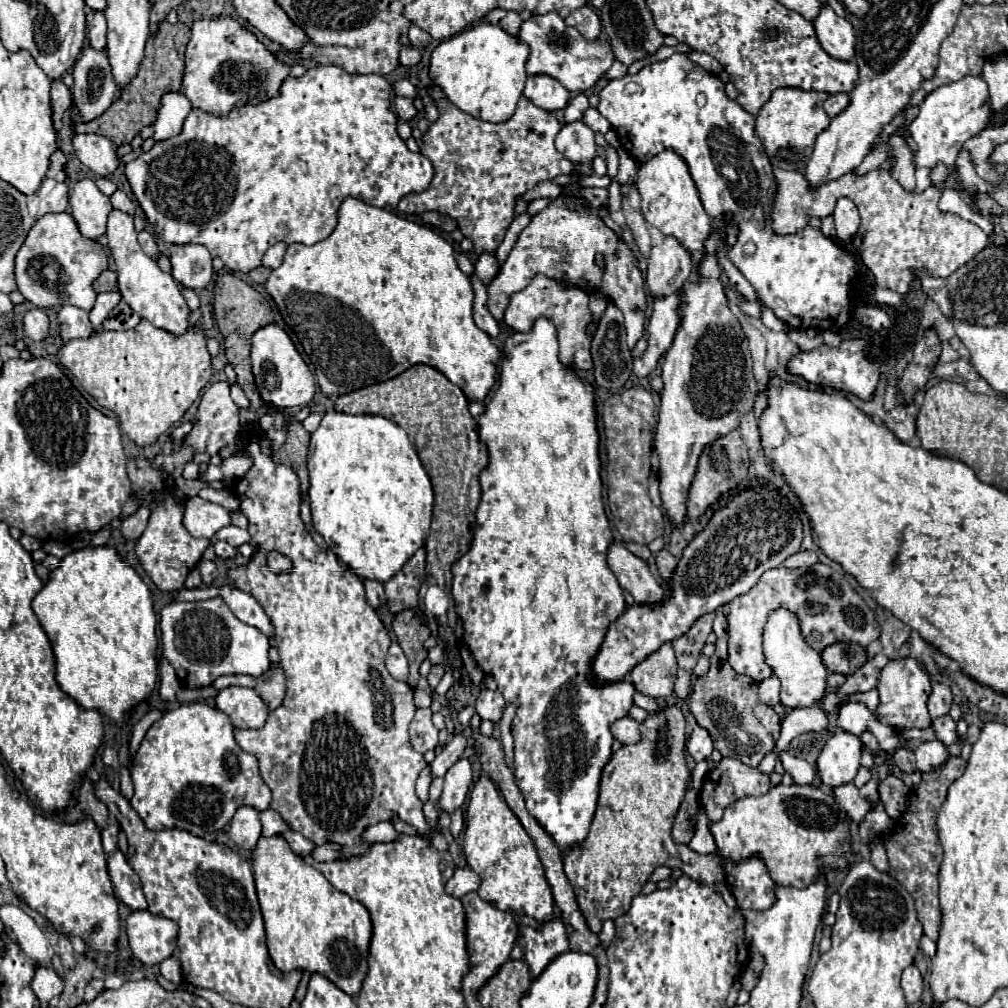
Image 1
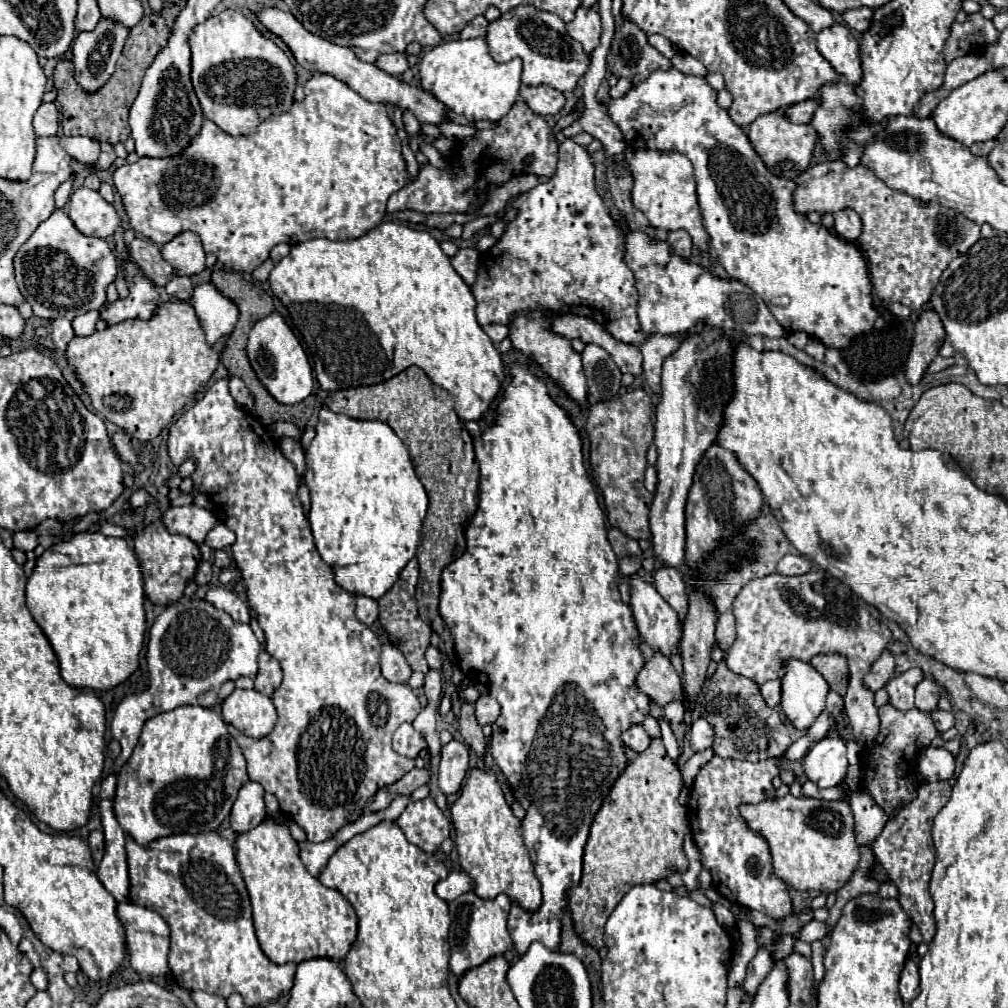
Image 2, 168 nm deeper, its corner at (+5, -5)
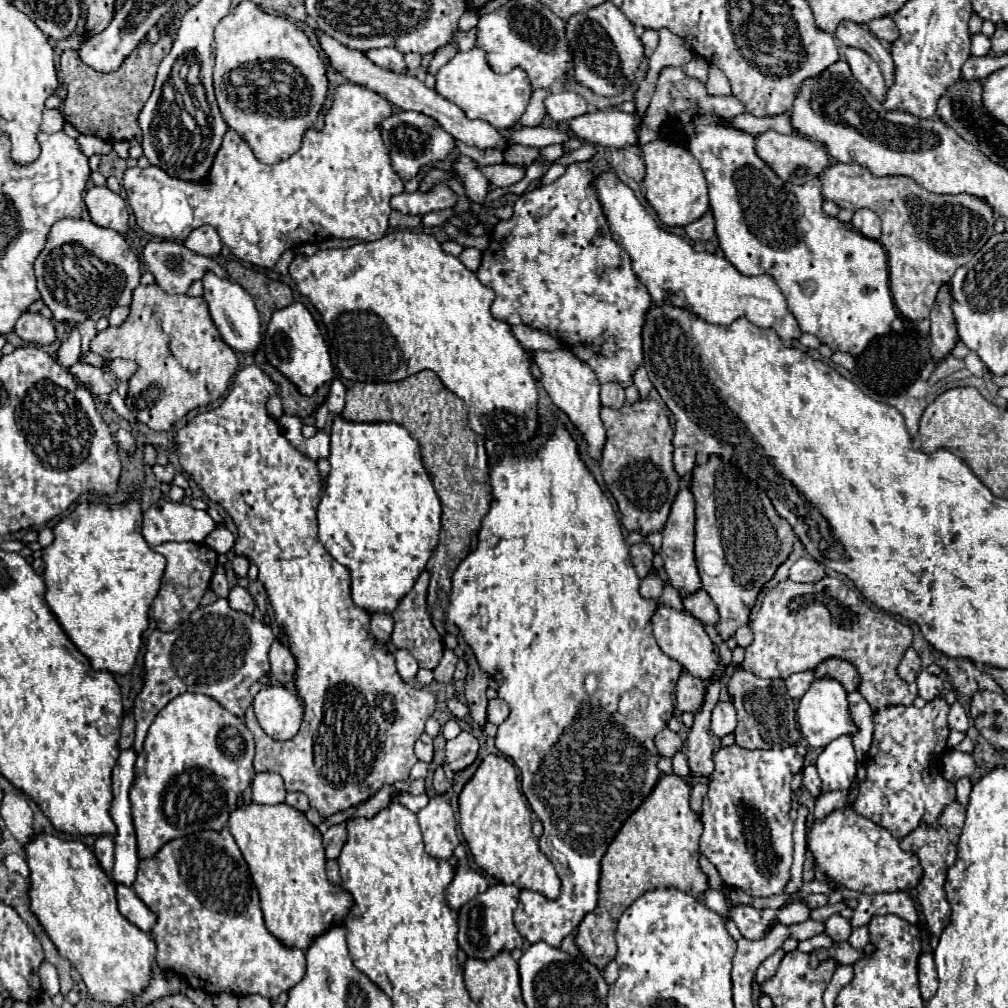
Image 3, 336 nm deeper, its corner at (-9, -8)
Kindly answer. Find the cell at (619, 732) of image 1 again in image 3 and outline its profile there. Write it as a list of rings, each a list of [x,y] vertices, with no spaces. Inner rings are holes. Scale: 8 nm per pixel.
[[[666,727],[666,729],[662,729],[656,735],[656,747],[658,747],[658,753],[660,755],[674,757],[682,749],[682,735],[680,733],[674,733],[674,731],[670,731]]]

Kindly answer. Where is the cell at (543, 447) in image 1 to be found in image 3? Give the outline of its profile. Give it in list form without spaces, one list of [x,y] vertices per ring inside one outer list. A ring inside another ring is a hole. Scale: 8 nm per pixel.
[[[562,423],[556,425],[552,437],[538,451],[538,455],[534,455],[534,457],[504,457],[496,465],[492,465],[490,467],[490,485],[492,485],[492,503],[490,503],[488,515],[482,521],[482,527],[478,533],[478,545],[472,553],[468,553],[468,557],[456,567],[456,571],[452,575],[450,607],[448,607],[447,617],[454,619],[462,637],[466,639],[470,649],[474,651],[480,669],[484,669],[498,683],[498,697],[504,699],[510,707],[508,719],[498,727],[496,747],[502,755],[510,757],[520,769],[522,791],[524,791],[532,811],[536,813],[536,817],[540,819],[540,823],[544,827],[544,837],[548,839],[548,849],[540,849],[540,851],[554,863],[554,867],[560,875],[560,881],[562,881],[562,889],[572,887],[572,881],[580,885],[580,893],[576,893],[576,897],[558,897],[558,899],[548,899],[542,893],[530,891],[530,889],[520,891],[520,901],[518,901],[518,907],[514,911],[514,923],[516,923],[520,935],[526,937],[530,943],[544,941],[552,947],[558,947],[560,941],[580,925],[584,915],[588,911],[594,911],[594,907],[598,903],[600,861],[602,861],[608,845],[612,843],[612,839],[616,837],[616,833],[624,825],[624,821],[642,805],[642,801],[652,793],[652,789],[656,787],[656,783],[660,779],[660,771],[656,767],[660,755],[658,755],[658,749],[654,745],[654,737],[668,725],[668,721],[672,717],[672,711],[674,711],[672,693],[674,693],[674,683],[676,683],[678,675],[682,673],[682,667],[678,661],[666,657],[660,651],[660,647],[652,635],[652,617],[658,611],[660,603],[656,599],[644,599],[638,593],[640,577],[636,575],[634,565],[630,561],[626,539],[622,535],[622,525],[620,525],[608,497],[598,487],[598,483],[592,477],[592,473],[588,471],[588,467],[582,463],[582,459],[578,455],[578,445],[574,443],[574,439],[570,437],[570,433],[564,429]],[[590,673],[594,673],[598,679],[598,687],[594,693],[588,693],[584,687],[584,679]]]

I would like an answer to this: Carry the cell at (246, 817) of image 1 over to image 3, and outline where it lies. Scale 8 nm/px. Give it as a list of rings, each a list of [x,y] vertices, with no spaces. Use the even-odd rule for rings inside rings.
[[[256,773],[252,781],[252,801],[264,803],[264,805],[276,805],[282,803],[286,797],[284,781],[278,773]]]

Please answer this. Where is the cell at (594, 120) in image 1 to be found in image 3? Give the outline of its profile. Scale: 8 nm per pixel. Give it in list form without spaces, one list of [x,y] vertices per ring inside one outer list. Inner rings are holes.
[[[524,127],[520,131],[500,131],[508,141],[514,141],[518,145],[530,145],[530,147],[548,147],[552,143],[564,143],[570,135],[564,131],[544,129],[544,127]]]

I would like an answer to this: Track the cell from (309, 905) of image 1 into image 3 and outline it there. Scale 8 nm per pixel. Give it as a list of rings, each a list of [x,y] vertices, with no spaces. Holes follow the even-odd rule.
[[[248,803],[230,813],[228,829],[248,863],[260,895],[266,927],[274,937],[288,947],[306,949],[316,933],[324,933],[328,925],[342,921],[352,905],[352,899],[342,887],[336,887],[326,879],[322,833],[302,811],[286,803]]]

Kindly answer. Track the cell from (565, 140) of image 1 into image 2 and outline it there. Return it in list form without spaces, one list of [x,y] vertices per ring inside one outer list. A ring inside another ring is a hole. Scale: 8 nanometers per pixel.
[[[566,138],[560,148],[558,148],[558,168],[556,168],[556,174],[550,178],[550,182],[544,182],[544,184],[538,184],[536,188],[532,188],[530,192],[526,194],[520,194],[516,200],[514,200],[514,208],[518,210],[518,216],[514,222],[508,224],[504,236],[494,244],[492,248],[492,256],[490,256],[490,250],[480,254],[480,268],[478,268],[478,278],[476,278],[476,286],[472,288],[474,292],[474,298],[476,298],[476,316],[478,316],[478,322],[484,326],[484,324],[508,324],[510,322],[510,316],[514,312],[520,312],[520,310],[530,310],[530,308],[544,308],[544,310],[550,310],[550,312],[558,312],[558,314],[576,314],[576,316],[586,316],[586,318],[592,318],[596,320],[598,324],[602,324],[616,340],[620,342],[626,342],[626,344],[634,344],[634,346],[642,346],[646,342],[646,334],[640,332],[640,322],[638,322],[638,290],[634,288],[636,280],[634,280],[634,274],[632,270],[628,268],[628,264],[624,262],[624,252],[626,252],[626,242],[624,242],[624,234],[622,230],[616,226],[616,222],[610,218],[610,212],[606,210],[602,198],[596,194],[594,190],[594,164],[590,160],[590,154],[586,152],[586,148],[582,148],[580,144],[576,144],[572,138]]]

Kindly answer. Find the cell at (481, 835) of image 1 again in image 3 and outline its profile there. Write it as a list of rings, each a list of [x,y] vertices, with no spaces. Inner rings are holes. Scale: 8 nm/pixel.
[[[486,755],[472,779],[462,787],[458,805],[460,831],[484,873],[518,889],[540,891],[548,899],[560,895],[560,879],[552,863],[540,853],[532,833],[532,811],[518,787],[518,773],[512,761],[504,755]]]

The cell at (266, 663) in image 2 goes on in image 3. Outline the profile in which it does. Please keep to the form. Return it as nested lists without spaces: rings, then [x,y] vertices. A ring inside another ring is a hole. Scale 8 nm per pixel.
[[[274,641],[270,647],[270,665],[272,665],[272,677],[282,685],[288,683],[296,671],[294,655],[280,641]]]

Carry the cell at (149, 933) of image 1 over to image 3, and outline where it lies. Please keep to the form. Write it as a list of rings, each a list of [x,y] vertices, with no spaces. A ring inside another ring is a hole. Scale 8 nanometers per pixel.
[[[122,883],[116,885],[116,899],[118,899],[118,909],[120,913],[134,923],[136,927],[140,927],[142,931],[152,929],[152,925],[156,923],[156,915],[136,897],[132,887],[126,887]]]

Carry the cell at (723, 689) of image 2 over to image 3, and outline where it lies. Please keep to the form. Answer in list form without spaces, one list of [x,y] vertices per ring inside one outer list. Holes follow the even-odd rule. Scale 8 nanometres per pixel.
[[[738,669],[730,677],[728,693],[732,695],[732,703],[738,711],[738,727],[736,727],[734,735],[736,735],[736,743],[740,747],[746,747],[746,749],[772,749],[776,745],[778,749],[782,749],[782,747],[794,745],[800,739],[800,731],[796,729],[796,705],[794,705],[794,699],[786,693],[784,679],[762,679],[762,677],[756,677],[754,673]]]

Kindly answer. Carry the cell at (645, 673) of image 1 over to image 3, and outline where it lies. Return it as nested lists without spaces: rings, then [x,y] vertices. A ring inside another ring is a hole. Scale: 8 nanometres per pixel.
[[[682,671],[676,681],[676,705],[680,711],[698,713],[702,709],[706,695],[706,683],[698,677],[692,677],[690,673]]]

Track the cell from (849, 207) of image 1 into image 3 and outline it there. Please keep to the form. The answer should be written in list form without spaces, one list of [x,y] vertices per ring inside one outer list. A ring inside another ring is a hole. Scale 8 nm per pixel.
[[[858,209],[852,217],[852,227],[870,239],[880,237],[880,217],[872,209]]]

